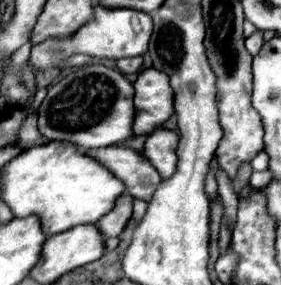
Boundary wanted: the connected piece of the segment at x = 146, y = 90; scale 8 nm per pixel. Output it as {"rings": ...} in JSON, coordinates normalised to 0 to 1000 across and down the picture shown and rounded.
{"rings":[[[520,239],[491,260],[484,288],[484,428],[477,428],[477,470],[534,470],[548,449],[577,442],[612,400],[619,400],[619,323],[598,281],[591,253],[541,239]]]}

